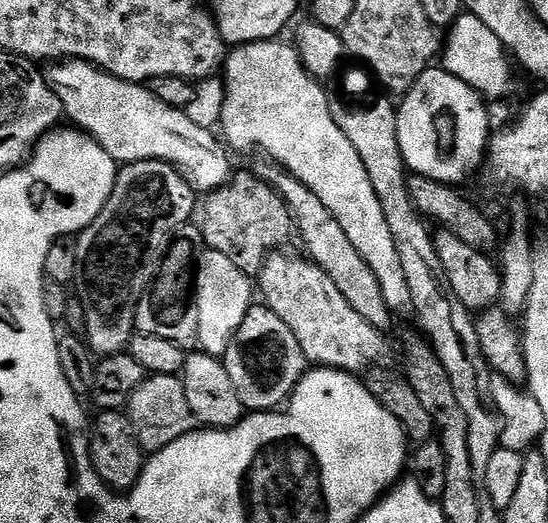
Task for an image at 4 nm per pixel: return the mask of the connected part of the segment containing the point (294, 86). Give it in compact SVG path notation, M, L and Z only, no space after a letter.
M280 42L246 43L227 52L222 68L224 91L228 94L224 99L224 108L220 111L220 123L224 126L223 138L229 148L252 151L257 147L265 151L269 160L275 161L289 175L302 181L306 189L313 191L318 201L322 201L322 205L334 213L334 221L342 225L342 230L346 237L350 237L354 249L358 249L362 261L374 269L374 277L378 277L378 285L382 285L382 297L386 297L388 308L394 313L407 312L412 306L410 285L406 281L406 272L402 270L402 261L398 261L398 249L394 249L394 237L390 237L390 225L386 225L378 193L374 193L374 185L370 185L366 165L362 165L358 149L350 145L350 137L338 129L338 121L334 121L330 113L329 92L324 92L320 88L323 86L308 74L295 46L288 44L287 47Z

